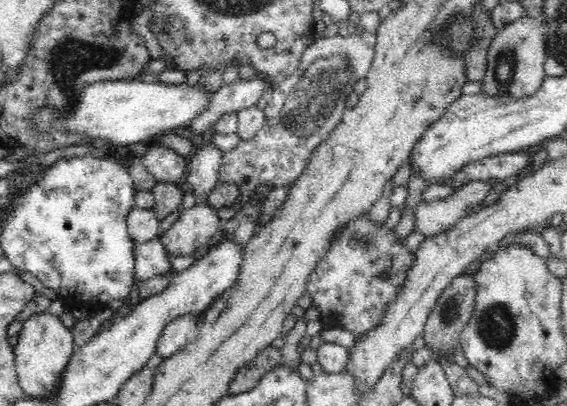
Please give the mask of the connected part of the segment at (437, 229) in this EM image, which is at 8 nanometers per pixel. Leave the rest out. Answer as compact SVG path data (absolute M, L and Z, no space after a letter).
M472 181L445 199L420 201L414 209L416 226L412 232L419 231L424 238L444 232L464 217L470 207L481 204L498 181Z

